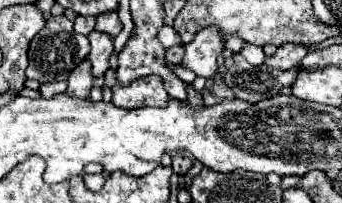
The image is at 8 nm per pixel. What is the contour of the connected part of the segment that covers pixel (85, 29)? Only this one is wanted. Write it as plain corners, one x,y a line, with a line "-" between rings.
77,16
75,18
75,32
87,36
93,28
95,28
95,18
93,16
91,18
85,18
85,16

